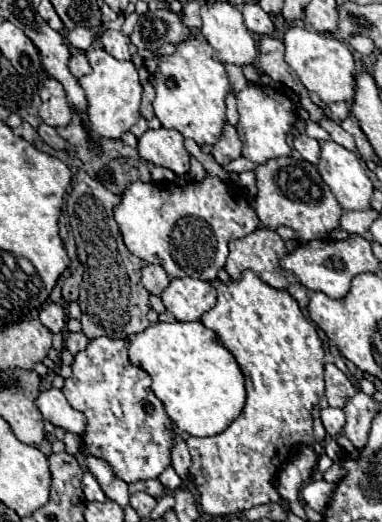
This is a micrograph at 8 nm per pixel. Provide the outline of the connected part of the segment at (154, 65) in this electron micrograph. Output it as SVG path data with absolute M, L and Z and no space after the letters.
M186 39L176 47L172 55L144 59L144 65L148 67L150 83L156 89L154 113L162 127L176 129L184 137L194 139L198 145L214 145L222 135L226 121L224 97L230 89L226 69L220 61L214 59L214 49L206 41Z

